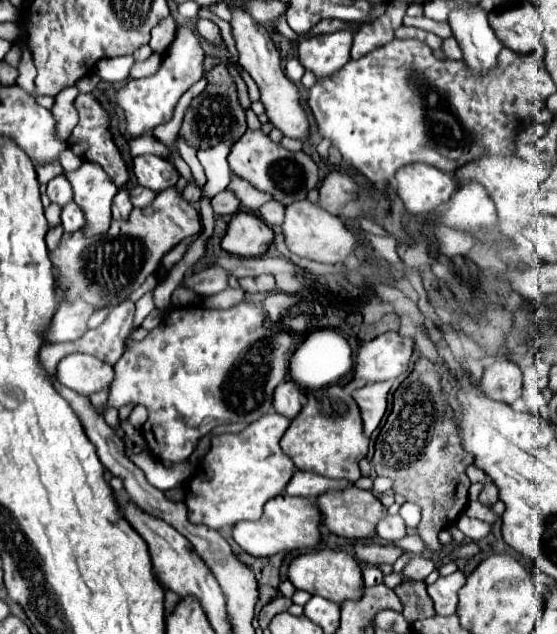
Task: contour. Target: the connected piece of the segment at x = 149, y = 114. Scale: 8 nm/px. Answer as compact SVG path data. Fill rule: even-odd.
M181 24L177 28L175 40L163 54L163 62L159 70L153 76L141 78L141 80L127 80L115 94L115 104L121 108L125 118L125 134L137 138L147 132L151 132L155 126L165 124L173 116L173 108L177 100L183 96L183 92L195 84L203 76L203 58L201 56L201 44L199 34L189 28L187 24Z

